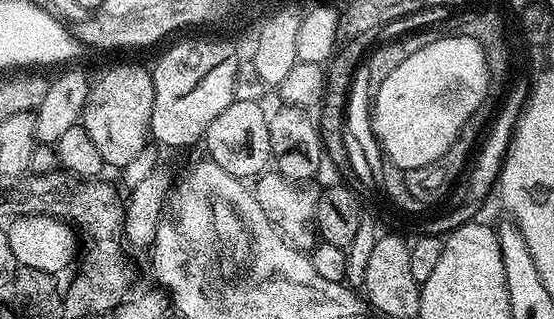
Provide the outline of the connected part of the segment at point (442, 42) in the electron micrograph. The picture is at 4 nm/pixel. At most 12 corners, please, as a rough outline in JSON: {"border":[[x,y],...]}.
{"border":[[436,36],[373,98],[399,170],[445,154],[487,97],[482,48]]}

